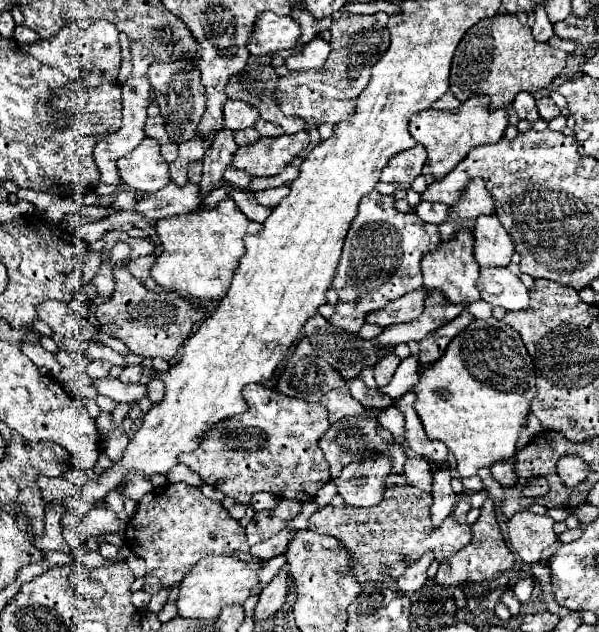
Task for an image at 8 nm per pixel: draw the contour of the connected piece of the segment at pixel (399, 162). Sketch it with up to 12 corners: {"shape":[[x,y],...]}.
{"shape":[[417,144],[387,161],[381,181],[411,185],[427,151]]}

